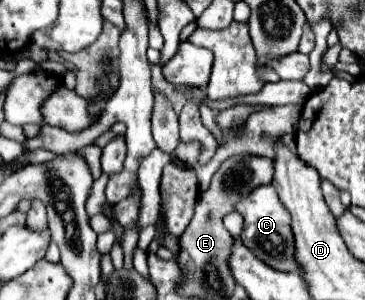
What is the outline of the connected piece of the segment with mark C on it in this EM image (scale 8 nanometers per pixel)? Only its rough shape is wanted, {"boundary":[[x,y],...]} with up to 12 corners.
{"boundary":[[272,185],[240,205],[242,243],[278,271],[292,265],[290,217]]}

